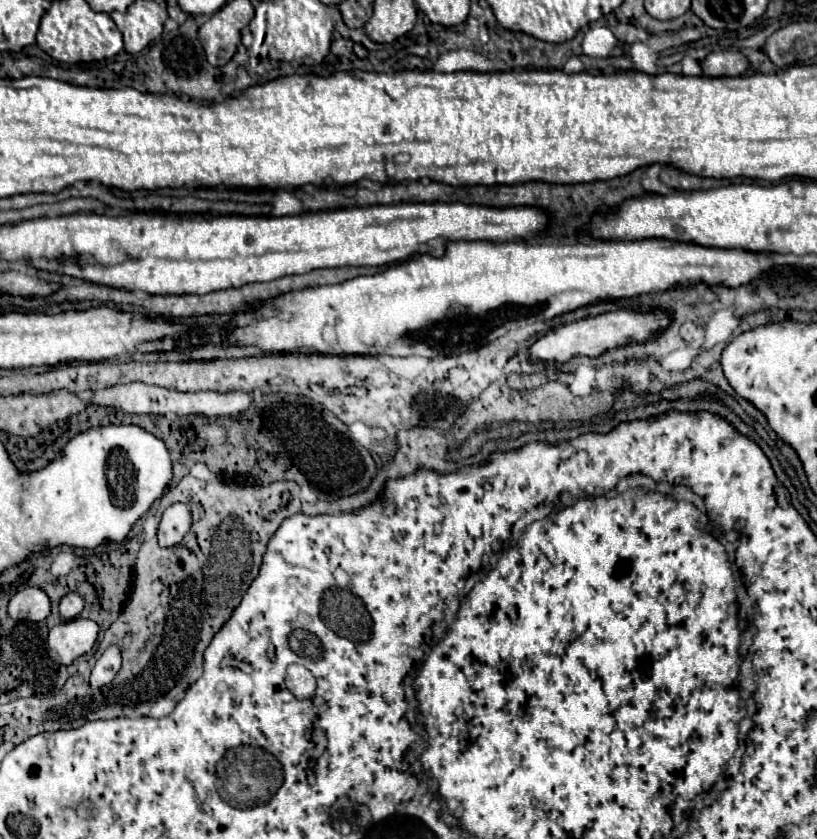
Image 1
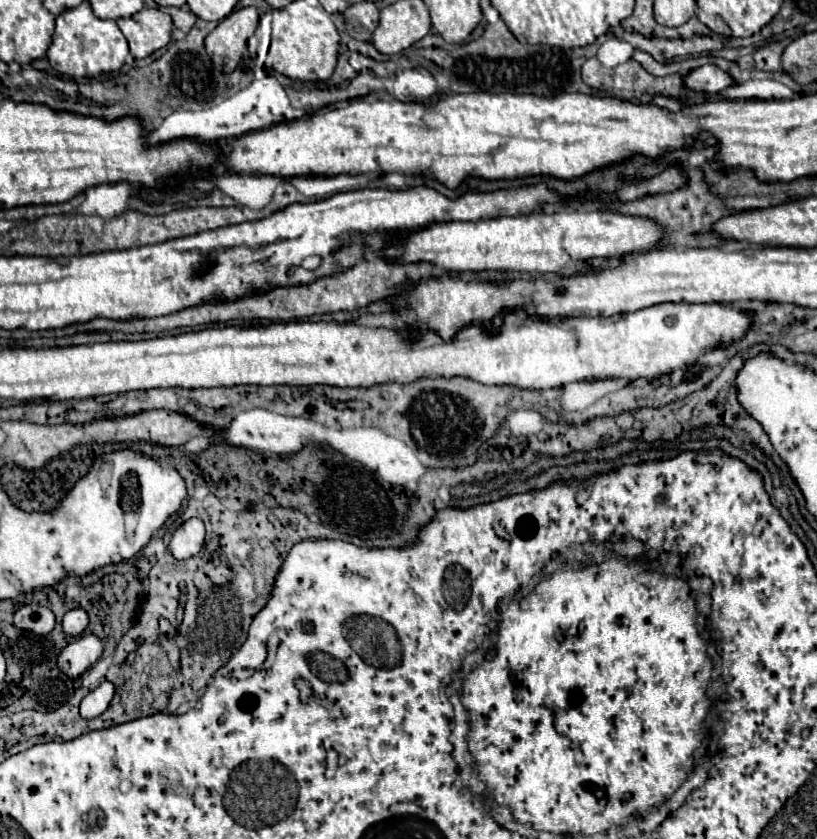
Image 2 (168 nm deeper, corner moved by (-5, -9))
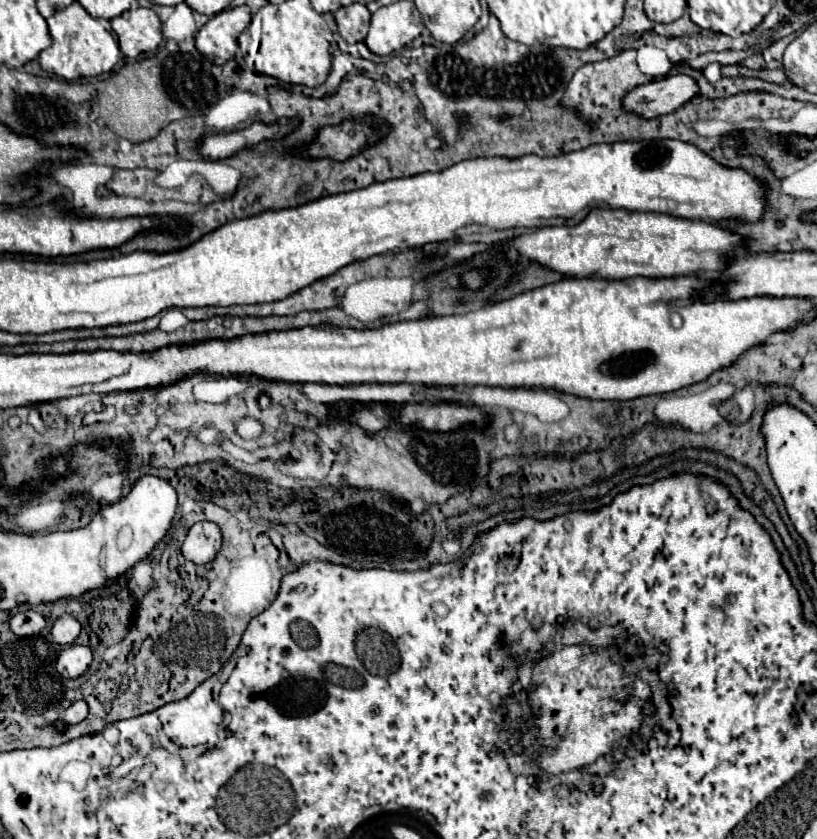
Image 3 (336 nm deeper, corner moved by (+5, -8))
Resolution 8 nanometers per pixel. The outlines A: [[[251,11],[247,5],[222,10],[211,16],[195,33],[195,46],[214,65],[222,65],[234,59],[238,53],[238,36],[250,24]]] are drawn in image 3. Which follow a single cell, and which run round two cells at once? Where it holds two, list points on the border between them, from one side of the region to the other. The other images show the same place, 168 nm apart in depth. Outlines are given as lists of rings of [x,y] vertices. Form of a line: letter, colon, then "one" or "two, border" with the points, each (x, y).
A: one

